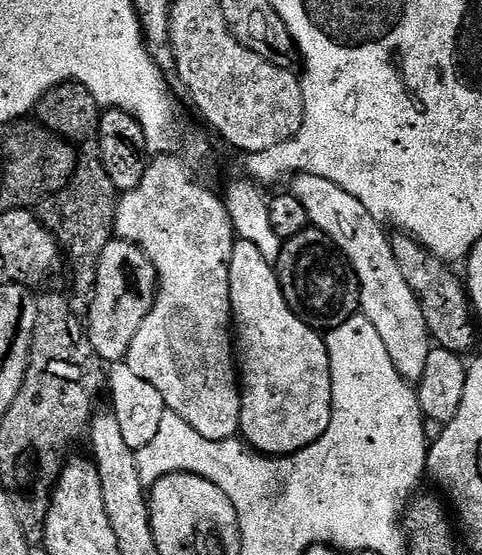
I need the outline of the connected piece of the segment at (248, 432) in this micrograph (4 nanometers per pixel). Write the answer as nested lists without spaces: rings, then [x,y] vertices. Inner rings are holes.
[[[237,239],[234,251],[230,255],[230,303],[232,304],[232,324],[234,326],[234,360],[238,366],[238,384],[240,387],[240,431],[239,436],[255,452],[261,455],[286,457],[312,445],[324,434],[326,427],[330,427],[332,418],[332,376],[330,375],[330,359],[328,358],[327,340],[323,341],[321,334],[308,326],[286,303],[284,292],[276,278],[276,266],[266,263],[266,259],[259,253],[258,247],[251,243]]]

